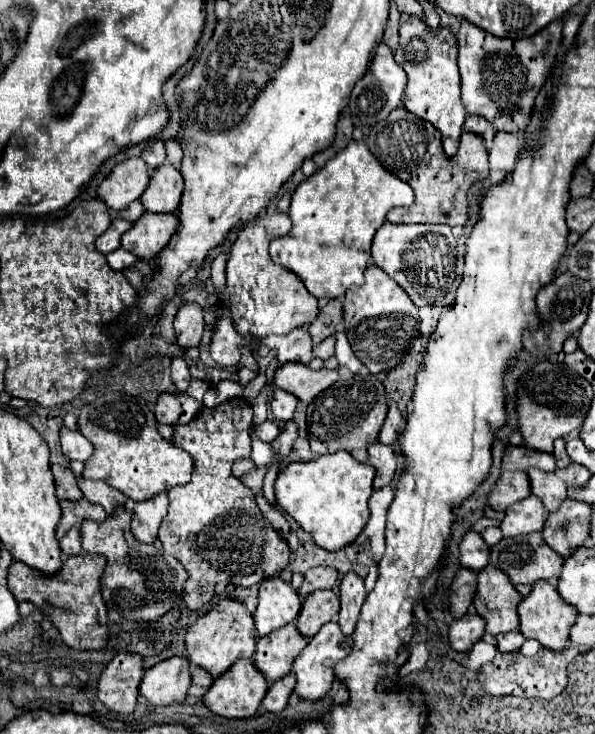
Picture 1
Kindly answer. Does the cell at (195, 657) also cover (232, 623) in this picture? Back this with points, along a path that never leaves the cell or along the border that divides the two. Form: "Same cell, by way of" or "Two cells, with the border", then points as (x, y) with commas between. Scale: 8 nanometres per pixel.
Same cell, by way of (210, 632)

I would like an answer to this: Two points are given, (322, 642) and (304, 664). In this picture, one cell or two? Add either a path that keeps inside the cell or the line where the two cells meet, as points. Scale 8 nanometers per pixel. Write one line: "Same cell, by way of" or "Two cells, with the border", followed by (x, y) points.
Same cell, by way of (312, 650)

